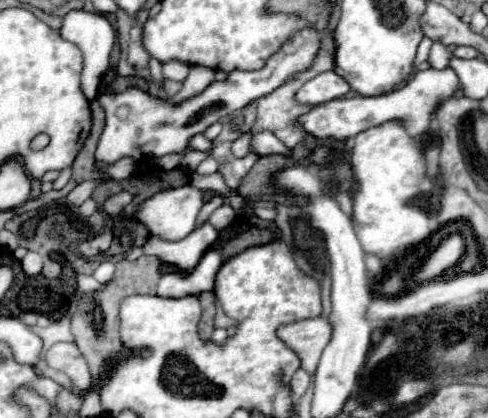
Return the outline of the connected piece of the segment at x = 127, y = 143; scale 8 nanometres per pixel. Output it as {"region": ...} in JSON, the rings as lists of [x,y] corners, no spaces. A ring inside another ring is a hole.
{"region":[[[304,27],[302,31],[294,33],[278,53],[274,53],[262,69],[256,71],[232,71],[224,81],[214,81],[206,87],[204,93],[186,99],[180,105],[166,103],[158,97],[148,95],[142,89],[130,87],[124,93],[102,93],[98,95],[98,101],[106,113],[106,125],[98,139],[96,147],[96,159],[102,163],[116,163],[122,157],[134,157],[140,161],[140,157],[162,157],[168,153],[184,153],[188,147],[188,141],[192,135],[202,133],[212,123],[230,117],[232,113],[240,111],[248,103],[272,93],[280,85],[284,85],[290,77],[294,77],[300,71],[306,71],[312,67],[316,55],[320,49],[320,35],[312,27]],[[144,109],[170,109],[164,121],[154,123],[154,119],[144,121]]]}

